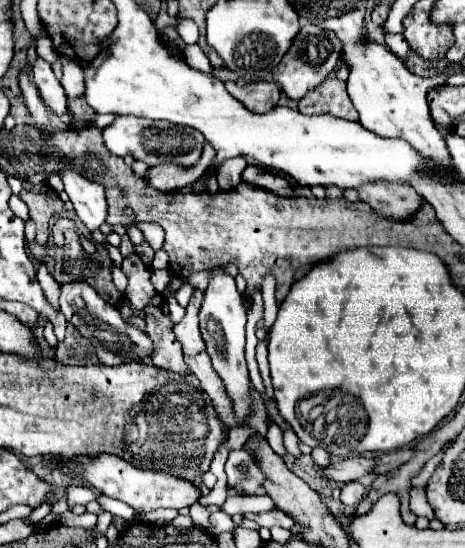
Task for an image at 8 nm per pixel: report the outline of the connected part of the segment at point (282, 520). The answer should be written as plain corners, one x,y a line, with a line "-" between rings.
271,509
271,511
265,511
265,513
249,513
249,515
245,515
243,513
243,517
247,517
247,519
253,519
253,521
257,521
261,527
267,527
267,529
271,529
271,527
283,527
283,529
291,529
293,527
293,523
291,523
291,517
289,515
283,515
283,511
279,511
279,509

